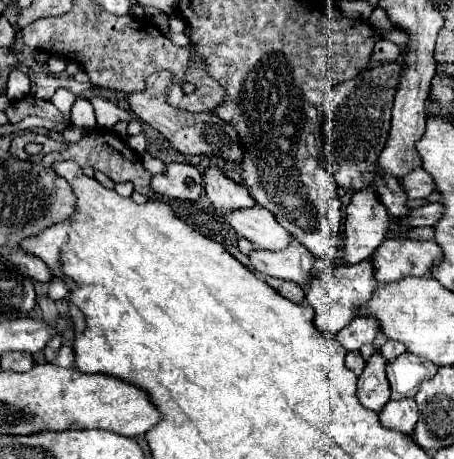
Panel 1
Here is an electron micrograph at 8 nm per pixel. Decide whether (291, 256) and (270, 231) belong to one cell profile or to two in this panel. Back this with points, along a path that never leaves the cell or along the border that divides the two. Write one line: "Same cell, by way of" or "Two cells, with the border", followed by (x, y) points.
Two cells, with the border (255, 248), (277, 251), (280, 249), (285, 249), (287, 246), (289, 246), (290, 241), (293, 241), (293, 239)

